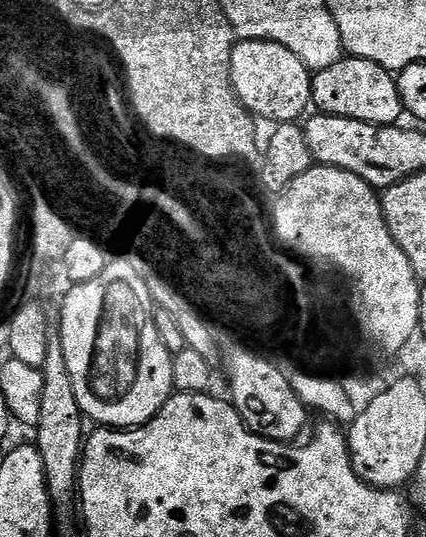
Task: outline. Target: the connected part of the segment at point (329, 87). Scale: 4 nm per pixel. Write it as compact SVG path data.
M342 56L340 61L331 63L331 67L316 70L312 79L312 104L318 105L324 116L359 119L372 125L396 125L402 120L403 106L397 90L397 77L367 59Z

